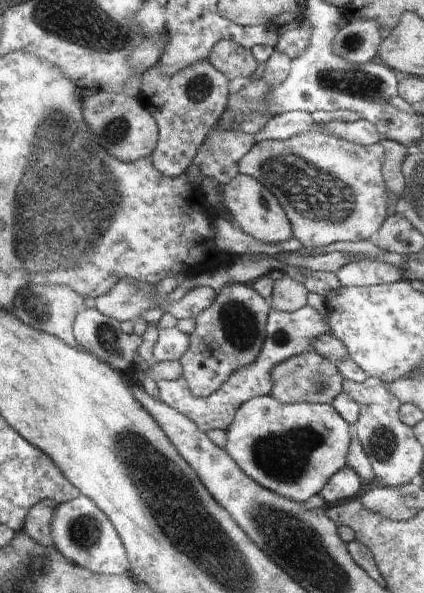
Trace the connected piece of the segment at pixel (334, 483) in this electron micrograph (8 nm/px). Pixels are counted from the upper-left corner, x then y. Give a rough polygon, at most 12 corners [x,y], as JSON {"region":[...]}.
{"region":[[345,466],[319,491],[325,507],[355,499],[361,481]]}

